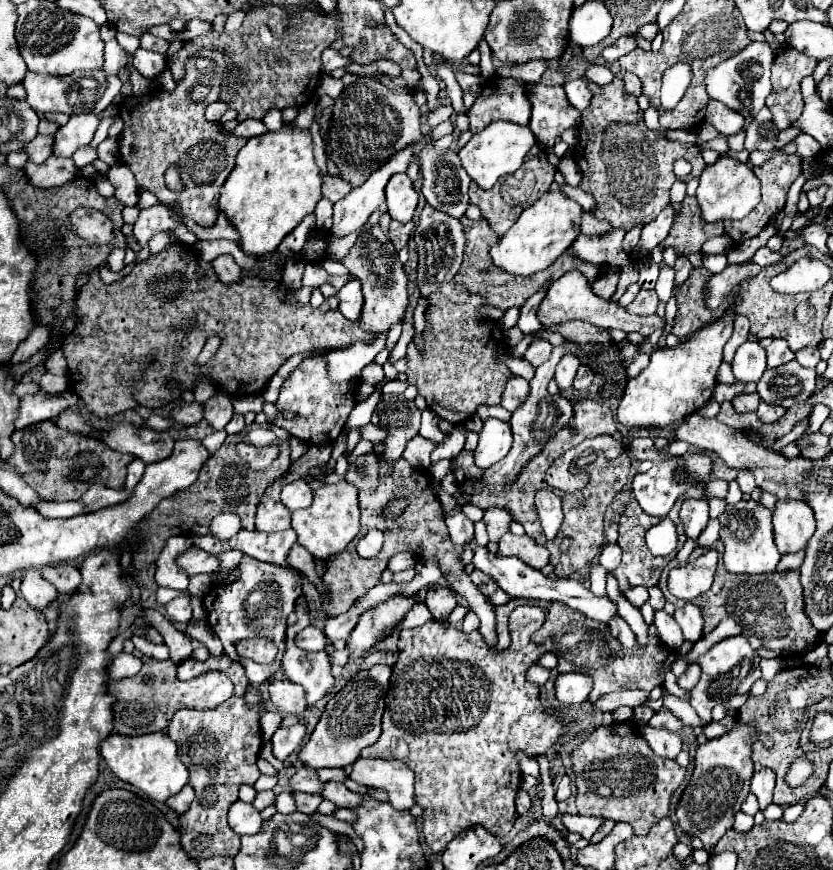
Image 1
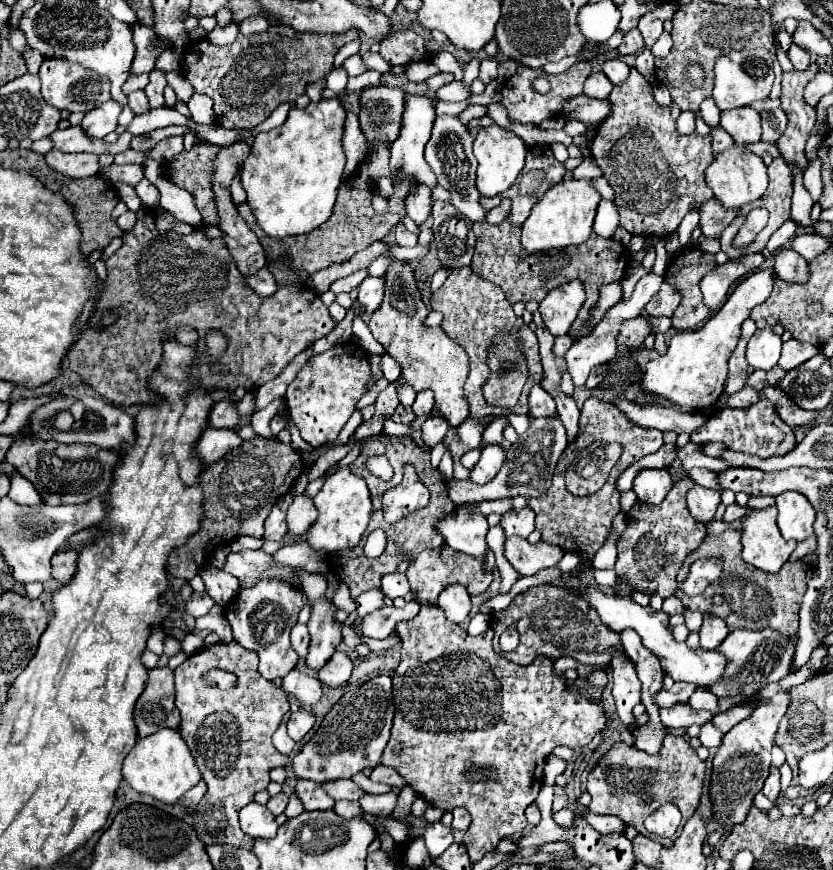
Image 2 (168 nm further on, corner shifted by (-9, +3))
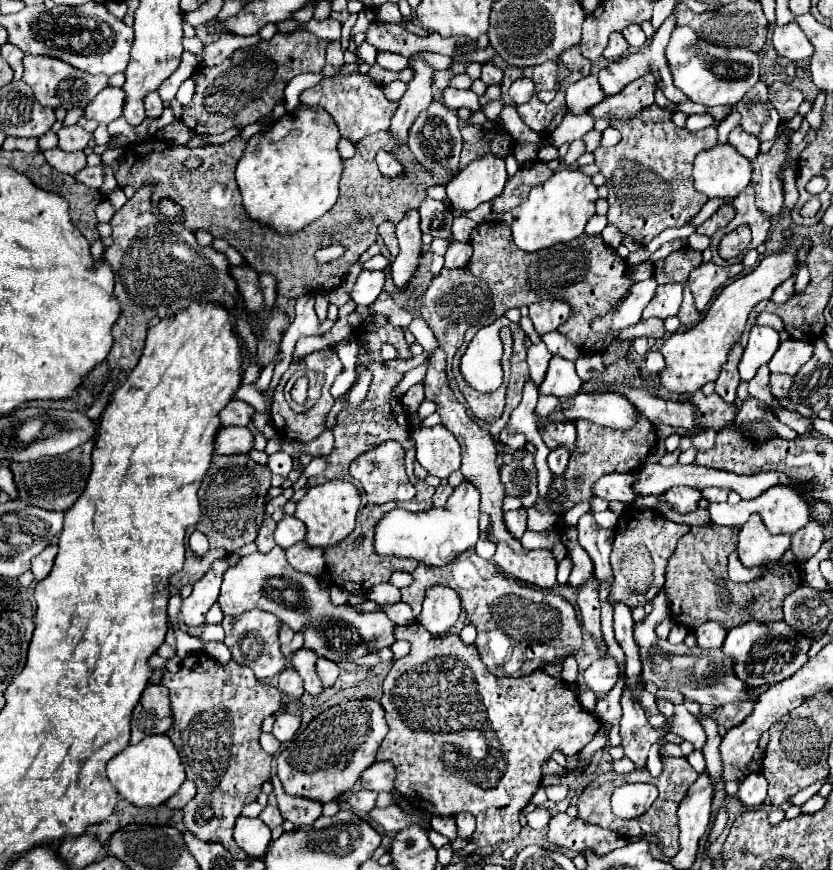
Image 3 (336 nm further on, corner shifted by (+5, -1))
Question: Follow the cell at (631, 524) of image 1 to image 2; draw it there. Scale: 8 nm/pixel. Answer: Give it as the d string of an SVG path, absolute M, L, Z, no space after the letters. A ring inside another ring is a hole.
M682 477L674 483L666 501L658 507L636 501L628 513L628 527L618 541L618 561L616 575L626 579L628 585L646 595L660 593L660 597L670 597L678 589L676 573L682 567L688 553L698 549L706 537L706 527L692 519L686 507L686 495L696 483L690 477Z

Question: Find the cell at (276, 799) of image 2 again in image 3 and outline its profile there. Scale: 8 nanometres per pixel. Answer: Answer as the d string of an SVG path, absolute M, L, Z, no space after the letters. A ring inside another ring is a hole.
M266 805L264 807L264 811L262 811L262 815L260 815L260 819L270 827L270 829L276 829L278 825L282 825L282 817L280 817L280 811L276 809L276 807L270 807L270 805Z

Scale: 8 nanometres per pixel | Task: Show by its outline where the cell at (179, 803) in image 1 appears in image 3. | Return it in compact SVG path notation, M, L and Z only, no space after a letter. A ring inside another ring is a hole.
M186 779L186 781L182 783L182 787L174 793L174 797L170 797L170 799L166 801L166 805L168 805L170 809L182 809L182 807L194 797L194 793L196 793L194 783L192 783L190 779Z

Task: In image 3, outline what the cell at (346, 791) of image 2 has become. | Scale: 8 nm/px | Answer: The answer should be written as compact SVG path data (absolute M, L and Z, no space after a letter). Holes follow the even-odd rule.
M360 789L358 793L350 793L350 797L344 795L344 797L340 797L338 801L342 801L342 799L346 799L346 803L350 805L350 809L352 809L356 815L360 815L362 819L368 819L368 813L374 809L378 795L372 793L372 791Z

